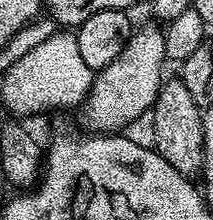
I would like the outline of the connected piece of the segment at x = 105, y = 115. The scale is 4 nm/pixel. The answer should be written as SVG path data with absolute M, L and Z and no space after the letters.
M148 23L136 30L123 47L119 59L100 70L93 78L92 90L85 96L79 112L85 116L92 132L97 135L113 135L125 131L132 121L152 110L163 84L161 72L167 66L165 35L156 24Z

